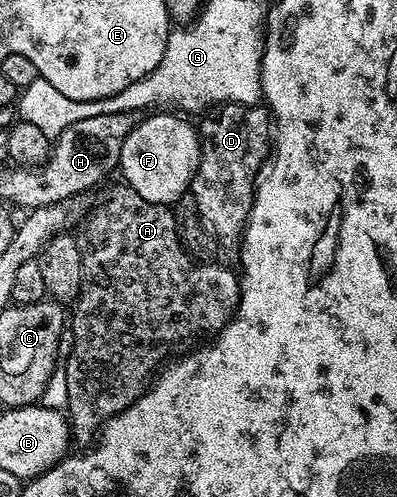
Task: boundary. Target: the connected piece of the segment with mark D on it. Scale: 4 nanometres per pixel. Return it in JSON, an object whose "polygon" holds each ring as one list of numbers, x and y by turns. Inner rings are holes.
{"polygon":[[220,103,200,119,203,120,197,123,201,140,199,167,191,178,189,193,195,198,195,208,201,221,216,240,238,240,251,212,255,177,269,158,273,120,266,106,246,107,240,103]]}

